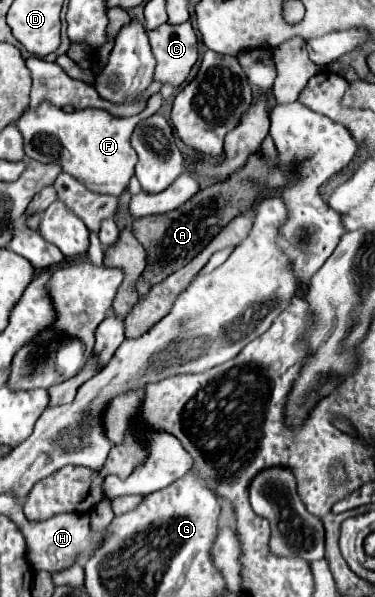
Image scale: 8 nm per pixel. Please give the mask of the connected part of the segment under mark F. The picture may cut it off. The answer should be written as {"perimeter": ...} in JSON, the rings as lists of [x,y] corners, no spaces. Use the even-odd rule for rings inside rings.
{"perimeter":[[[158,92],[150,97],[142,114],[132,118],[116,118],[98,108],[84,108],[66,114],[64,110],[42,102],[38,108],[26,108],[16,126],[24,136],[24,150],[28,158],[62,166],[66,174],[96,194],[120,196],[128,188],[130,178],[134,176],[134,166],[138,162],[138,156],[130,146],[130,134],[140,120],[156,113],[161,105],[162,97]]]}

